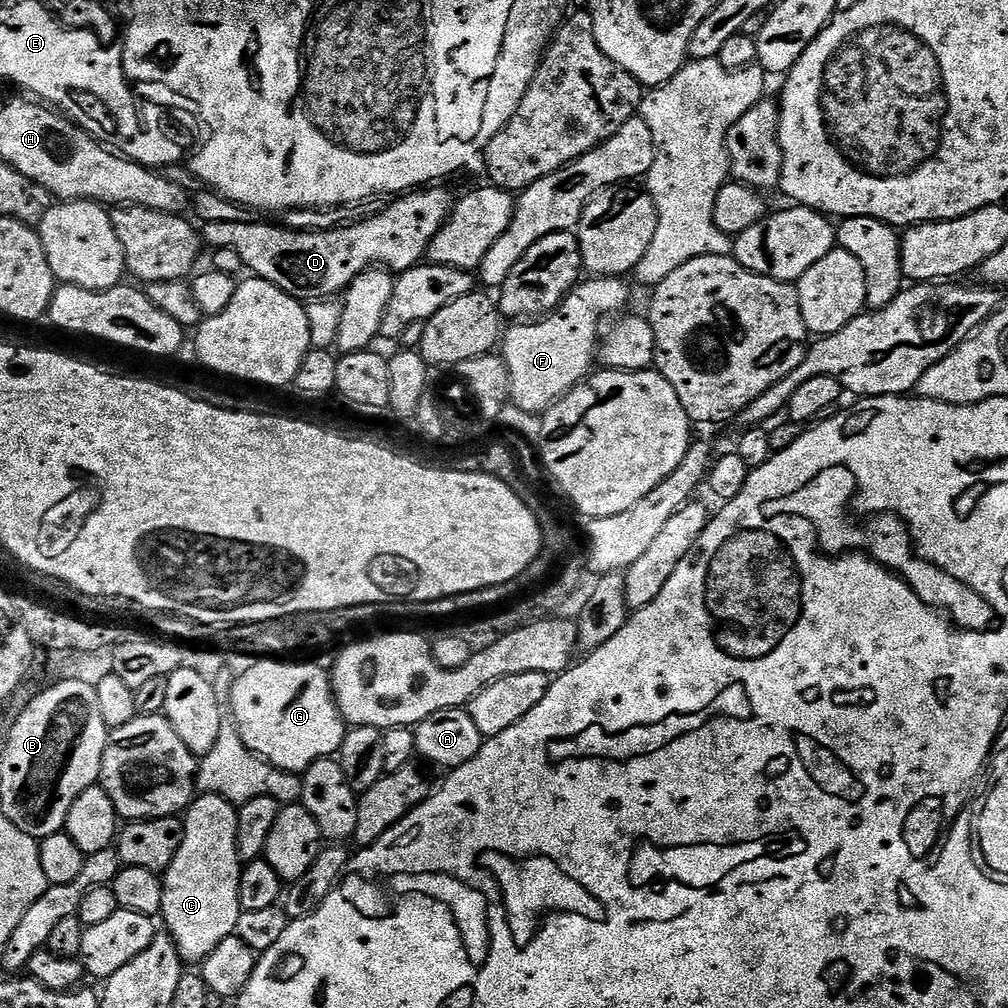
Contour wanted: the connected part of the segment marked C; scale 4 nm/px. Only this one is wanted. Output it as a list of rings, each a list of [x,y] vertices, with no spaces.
[[[200,794],[186,809],[184,837],[174,862],[162,873],[164,893],[160,916],[172,937],[181,961],[200,966],[227,936],[235,933],[241,913],[238,882],[242,861],[236,849],[237,805],[214,794]]]

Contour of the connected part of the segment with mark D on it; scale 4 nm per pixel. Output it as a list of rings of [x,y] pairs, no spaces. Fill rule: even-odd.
[[[424,186],[397,195],[393,199],[396,201],[381,212],[325,232],[295,232],[279,223],[214,222],[203,225],[202,240],[212,250],[235,250],[253,277],[278,286],[295,300],[315,302],[336,298],[370,267],[383,266],[399,274],[427,257],[430,242],[447,222],[454,203],[454,196],[440,187],[444,186]]]

